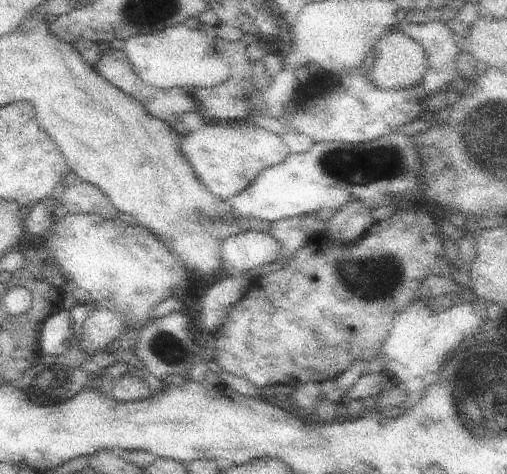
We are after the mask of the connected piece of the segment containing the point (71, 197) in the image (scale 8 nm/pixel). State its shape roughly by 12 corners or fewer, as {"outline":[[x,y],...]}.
{"outline":[[94,184],[68,186],[60,199],[68,214],[114,220],[113,201]]}

